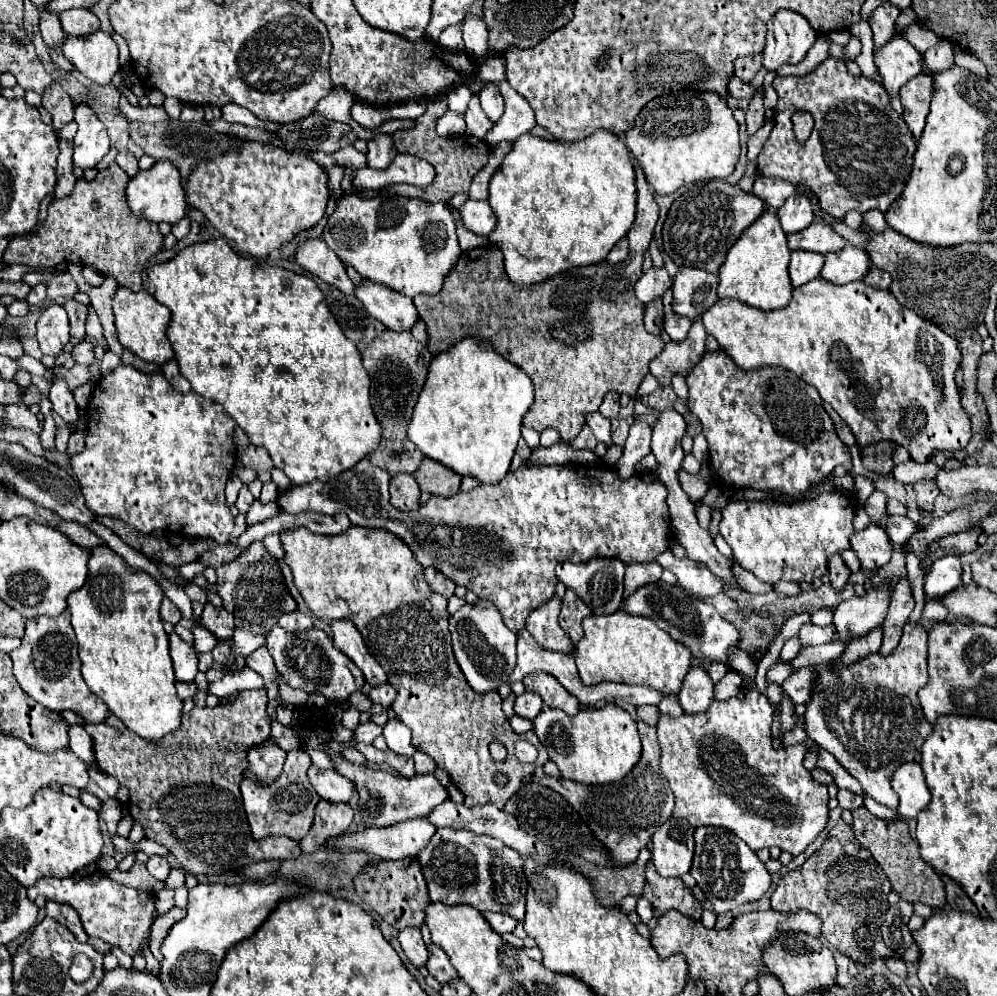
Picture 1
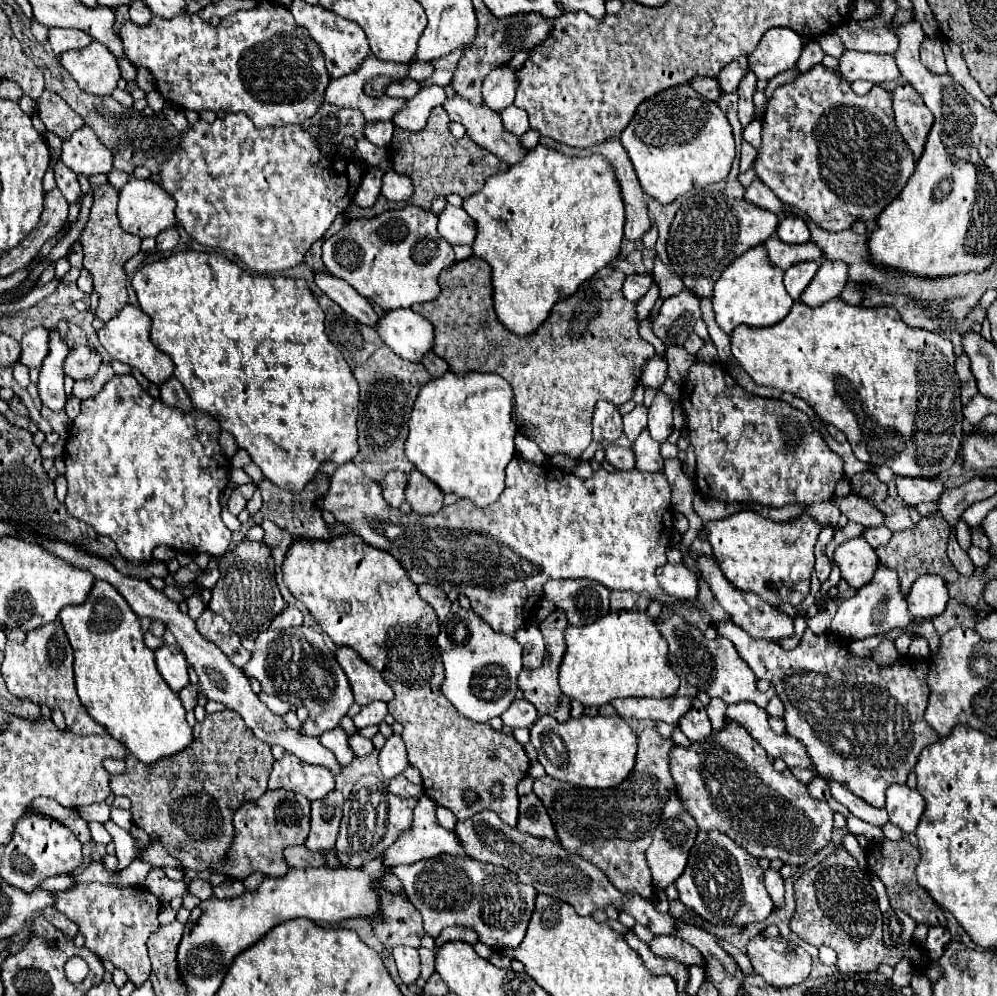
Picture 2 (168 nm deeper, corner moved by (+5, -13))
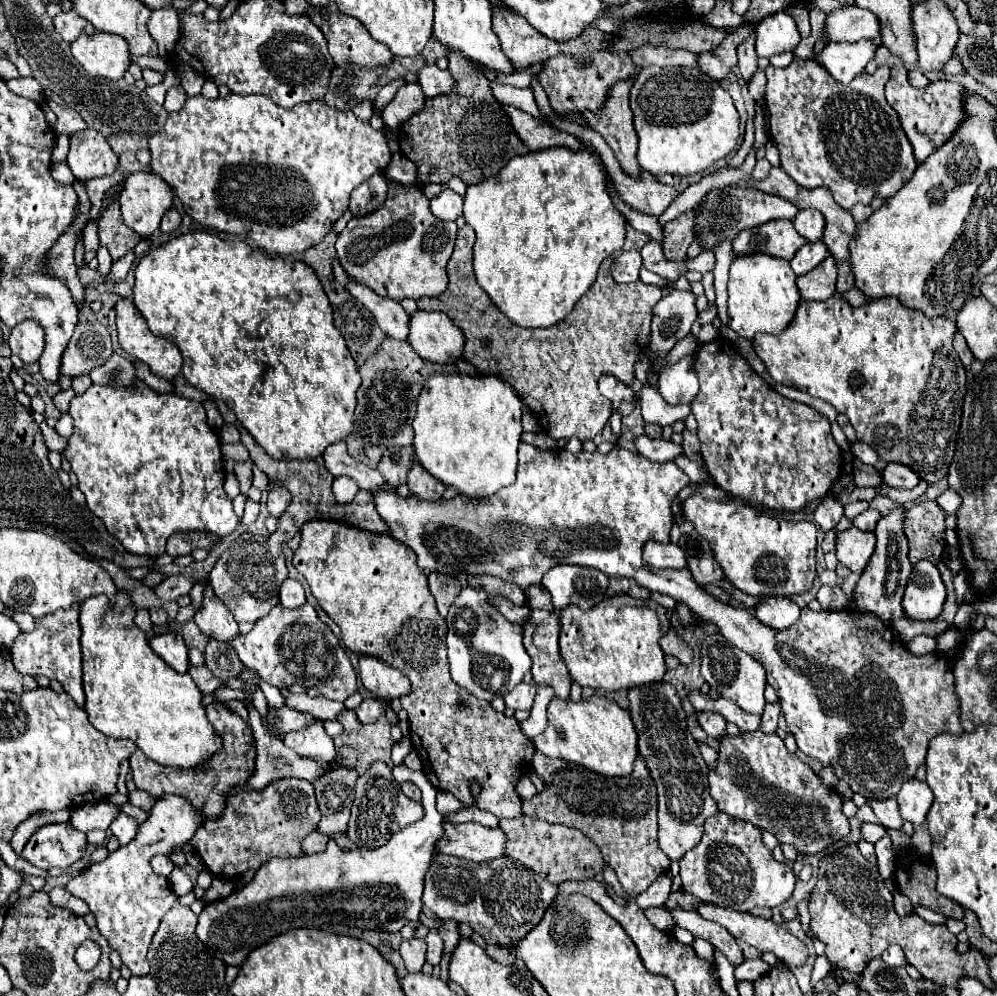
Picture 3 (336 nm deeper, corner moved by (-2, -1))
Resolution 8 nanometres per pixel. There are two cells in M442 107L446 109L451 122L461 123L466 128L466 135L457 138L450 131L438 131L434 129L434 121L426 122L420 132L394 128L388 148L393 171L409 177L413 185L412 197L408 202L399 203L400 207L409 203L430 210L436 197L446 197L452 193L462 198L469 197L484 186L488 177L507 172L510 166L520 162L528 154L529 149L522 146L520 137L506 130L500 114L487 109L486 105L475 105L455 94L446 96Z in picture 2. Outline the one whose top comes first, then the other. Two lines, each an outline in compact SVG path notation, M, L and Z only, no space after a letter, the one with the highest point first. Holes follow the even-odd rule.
M455 94L446 96L442 107L446 109L451 122L461 123L466 128L466 132L471 140L475 141L480 147L484 147L484 149L494 153L494 156L508 163L508 165L515 165L515 163L523 160L524 156L527 156L529 149L522 146L520 137L506 130L500 114L492 111L492 109L487 109L486 105L475 105Z
M434 121L426 122L420 132L407 132L401 128L394 128L388 149L392 157L393 171L400 172L412 180L412 197L408 202L399 203L400 207L409 203L430 210L431 203L436 197L446 197L452 193L462 198L469 197L484 186L488 177L507 172L511 166L494 156L494 153L480 147L469 138L468 134L457 138L450 131L434 129Z

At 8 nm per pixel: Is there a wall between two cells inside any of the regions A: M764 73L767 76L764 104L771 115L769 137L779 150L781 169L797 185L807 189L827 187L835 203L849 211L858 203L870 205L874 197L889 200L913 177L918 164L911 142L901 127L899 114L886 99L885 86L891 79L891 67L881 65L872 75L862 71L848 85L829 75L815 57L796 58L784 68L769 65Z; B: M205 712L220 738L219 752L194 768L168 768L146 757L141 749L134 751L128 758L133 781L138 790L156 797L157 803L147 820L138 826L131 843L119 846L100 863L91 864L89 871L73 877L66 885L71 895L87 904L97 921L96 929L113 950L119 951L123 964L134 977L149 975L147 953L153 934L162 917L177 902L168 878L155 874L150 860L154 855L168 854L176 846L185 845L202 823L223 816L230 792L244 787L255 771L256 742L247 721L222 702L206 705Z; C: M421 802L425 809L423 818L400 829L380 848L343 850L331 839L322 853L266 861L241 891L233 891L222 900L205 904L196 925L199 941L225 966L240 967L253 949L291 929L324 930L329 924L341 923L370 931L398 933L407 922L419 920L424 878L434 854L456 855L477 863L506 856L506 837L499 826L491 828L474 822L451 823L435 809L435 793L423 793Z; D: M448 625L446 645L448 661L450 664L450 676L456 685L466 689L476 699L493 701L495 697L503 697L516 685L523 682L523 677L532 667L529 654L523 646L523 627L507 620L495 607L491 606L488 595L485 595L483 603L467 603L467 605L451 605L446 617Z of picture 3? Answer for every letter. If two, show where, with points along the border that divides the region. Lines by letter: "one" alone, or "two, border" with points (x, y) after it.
A: one
B: two, border (157, 800), (165, 794), (182, 796), (201, 815), (200, 820), (202, 822)
C: two, border (444, 817), (441, 824), (442, 835), (436, 842), (437, 852)
D: one

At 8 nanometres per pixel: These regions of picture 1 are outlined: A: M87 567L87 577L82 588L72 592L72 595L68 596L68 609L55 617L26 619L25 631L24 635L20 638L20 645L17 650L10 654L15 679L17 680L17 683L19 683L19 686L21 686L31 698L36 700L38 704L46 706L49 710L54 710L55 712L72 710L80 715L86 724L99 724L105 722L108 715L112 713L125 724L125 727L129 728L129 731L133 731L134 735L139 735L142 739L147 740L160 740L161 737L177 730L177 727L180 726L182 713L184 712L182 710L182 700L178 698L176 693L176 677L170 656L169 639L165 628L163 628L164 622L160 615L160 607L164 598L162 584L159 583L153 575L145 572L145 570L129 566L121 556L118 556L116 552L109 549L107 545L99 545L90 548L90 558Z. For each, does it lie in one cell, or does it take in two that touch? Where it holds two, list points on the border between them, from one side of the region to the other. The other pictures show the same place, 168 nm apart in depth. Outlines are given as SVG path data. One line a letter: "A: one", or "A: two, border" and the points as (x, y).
A: two, border (67, 609), (70, 611), (70, 626), (74, 631), (77, 643), (81, 677), (110, 712)

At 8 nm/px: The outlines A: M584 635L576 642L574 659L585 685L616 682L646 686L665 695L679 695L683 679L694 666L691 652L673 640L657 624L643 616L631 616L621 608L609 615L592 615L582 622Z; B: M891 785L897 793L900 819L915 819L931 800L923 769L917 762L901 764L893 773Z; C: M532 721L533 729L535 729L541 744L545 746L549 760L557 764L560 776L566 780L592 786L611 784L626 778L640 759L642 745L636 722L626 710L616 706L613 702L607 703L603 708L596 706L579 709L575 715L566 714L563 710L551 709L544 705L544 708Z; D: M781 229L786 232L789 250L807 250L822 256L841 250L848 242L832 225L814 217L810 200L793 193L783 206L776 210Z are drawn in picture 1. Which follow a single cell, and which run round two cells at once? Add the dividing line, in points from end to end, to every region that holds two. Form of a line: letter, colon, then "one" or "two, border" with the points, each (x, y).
A: one
B: one
C: one
D: two, border (815, 219), (798, 231), (788, 234)

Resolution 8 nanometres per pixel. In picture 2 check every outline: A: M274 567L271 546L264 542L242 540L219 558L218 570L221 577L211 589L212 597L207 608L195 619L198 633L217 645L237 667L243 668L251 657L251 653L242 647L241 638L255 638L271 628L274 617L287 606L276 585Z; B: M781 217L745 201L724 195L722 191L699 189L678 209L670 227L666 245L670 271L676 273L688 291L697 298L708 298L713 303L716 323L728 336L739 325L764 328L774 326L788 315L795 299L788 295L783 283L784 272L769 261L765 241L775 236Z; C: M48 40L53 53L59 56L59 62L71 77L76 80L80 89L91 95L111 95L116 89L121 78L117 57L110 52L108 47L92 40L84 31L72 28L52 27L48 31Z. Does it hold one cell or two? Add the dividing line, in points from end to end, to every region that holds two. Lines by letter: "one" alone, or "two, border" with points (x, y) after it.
A: two, border (206, 608), (219, 614), (241, 637)
B: two, border (764, 244), (760, 243), (748, 248), (719, 275), (713, 284), (711, 298)
C: two, border (92, 42), (80, 48), (66, 50), (59, 56)

